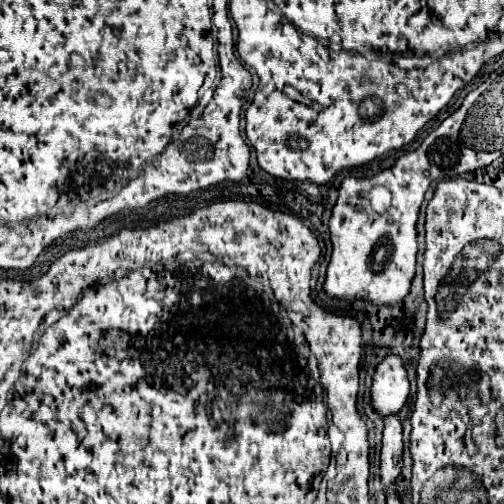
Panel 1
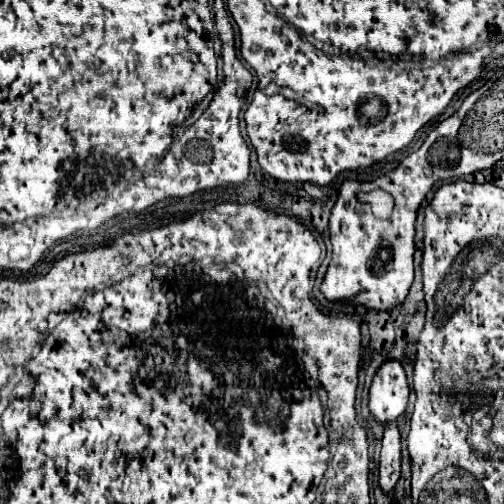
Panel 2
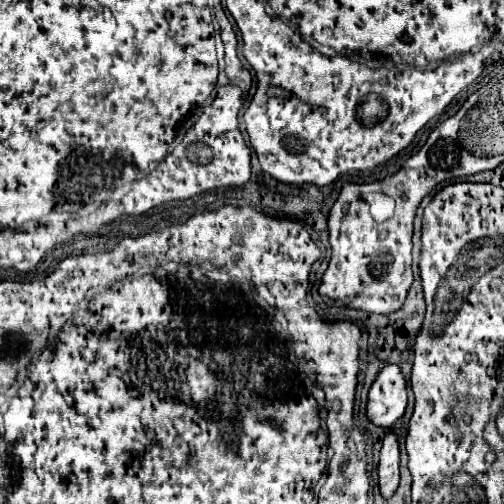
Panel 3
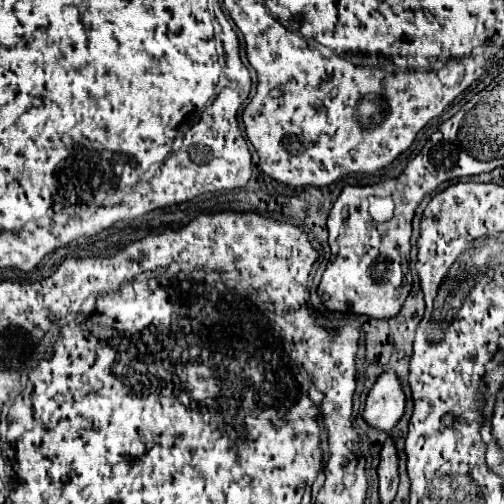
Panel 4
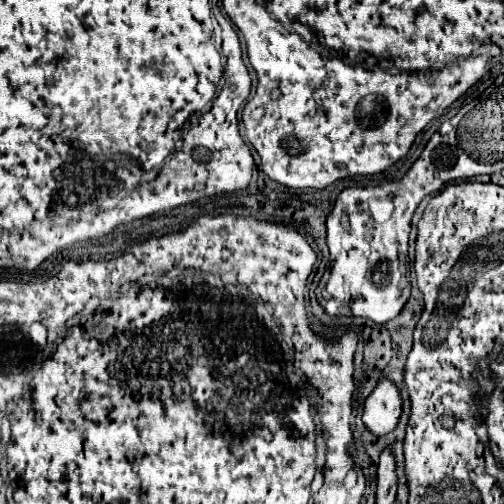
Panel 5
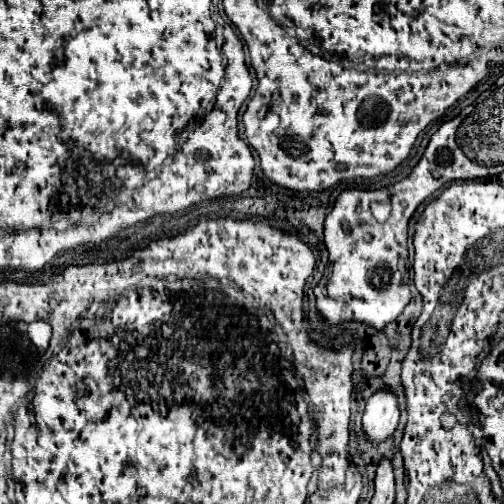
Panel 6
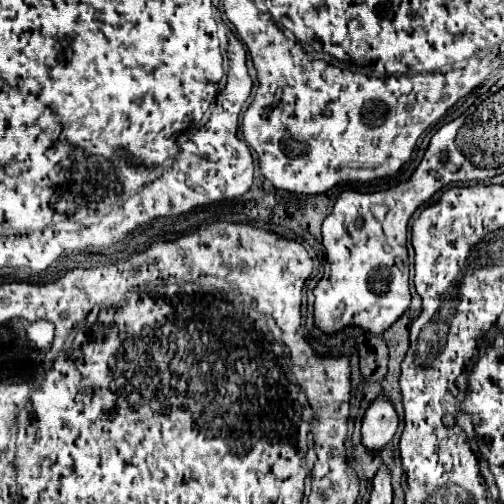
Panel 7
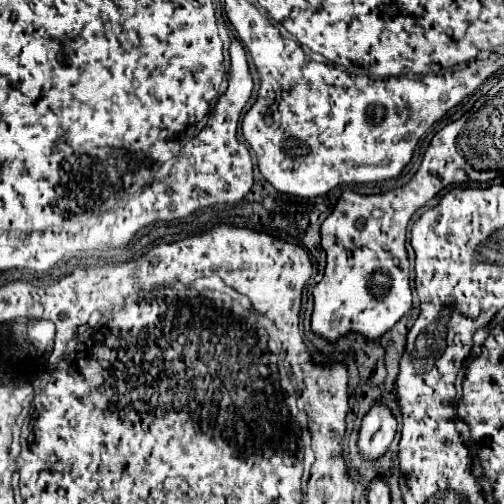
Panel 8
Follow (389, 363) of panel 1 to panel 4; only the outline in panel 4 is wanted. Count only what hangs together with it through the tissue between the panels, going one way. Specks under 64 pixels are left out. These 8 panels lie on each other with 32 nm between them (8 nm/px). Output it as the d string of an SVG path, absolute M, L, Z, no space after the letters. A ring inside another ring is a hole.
M386 368L378 376L376 384L368 394L364 420L376 430L390 432L404 414L404 406L406 406L406 396L402 390L402 382L394 368Z

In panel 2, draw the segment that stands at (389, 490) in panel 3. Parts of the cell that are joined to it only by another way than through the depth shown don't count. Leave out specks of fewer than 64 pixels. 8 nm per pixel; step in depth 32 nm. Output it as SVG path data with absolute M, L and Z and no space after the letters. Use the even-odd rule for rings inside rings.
M390 420L384 430L382 438L382 452L380 452L380 486L388 496L398 478L400 478L400 456L402 456L402 438L396 420Z

